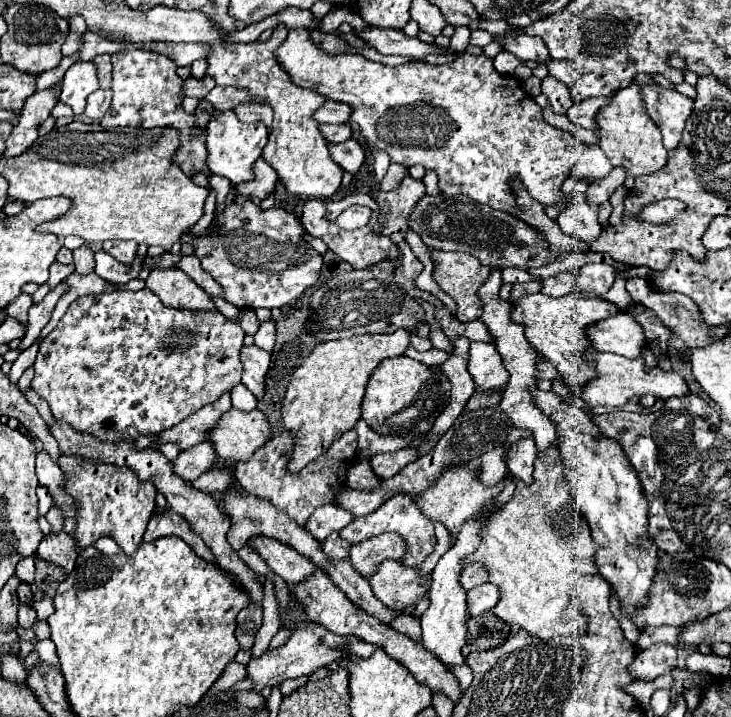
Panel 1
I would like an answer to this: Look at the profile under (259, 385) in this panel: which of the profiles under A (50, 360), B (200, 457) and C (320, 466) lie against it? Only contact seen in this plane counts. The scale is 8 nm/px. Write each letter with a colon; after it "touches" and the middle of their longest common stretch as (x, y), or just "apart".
A: touches (241, 363)
B: apart
C: apart

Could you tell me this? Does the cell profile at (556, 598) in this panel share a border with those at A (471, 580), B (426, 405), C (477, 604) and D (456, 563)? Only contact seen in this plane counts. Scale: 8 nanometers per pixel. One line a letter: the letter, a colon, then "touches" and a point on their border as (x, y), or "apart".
A: touches (484, 567)
B: apart
C: touches (500, 592)
D: touches (479, 545)

